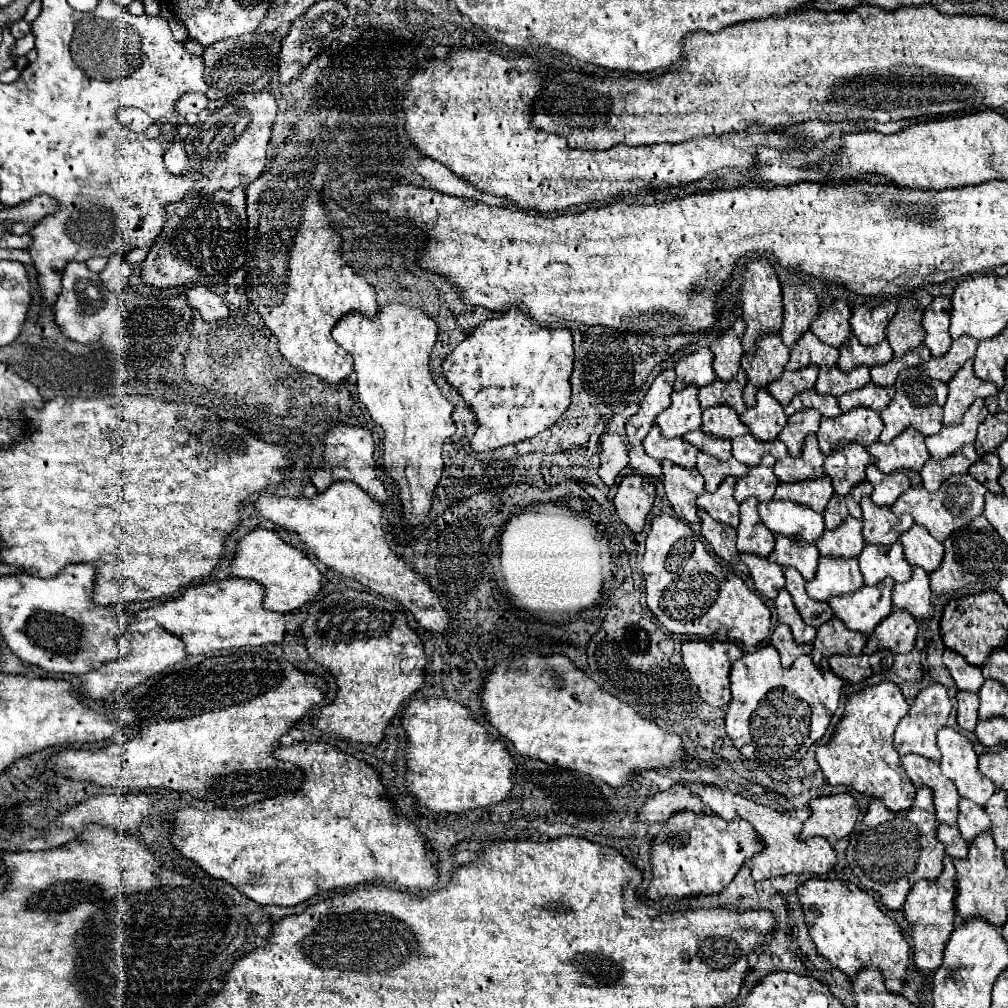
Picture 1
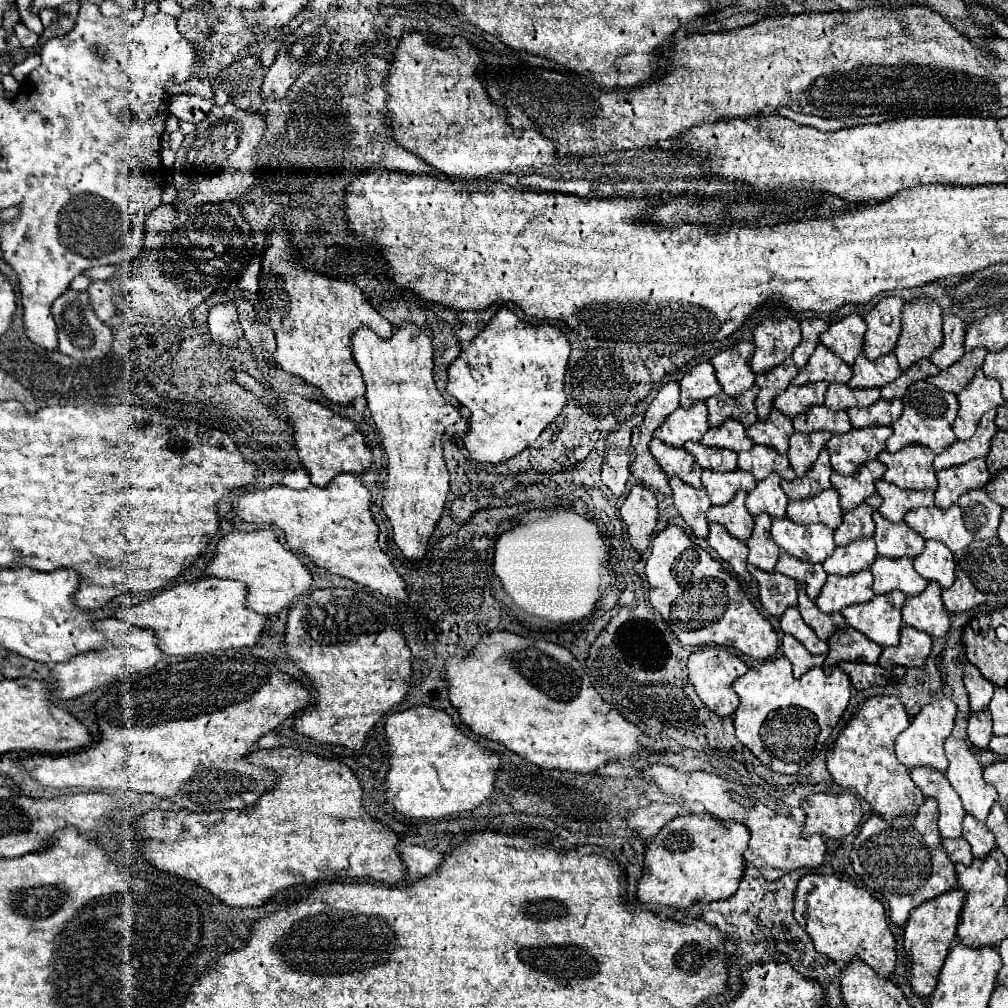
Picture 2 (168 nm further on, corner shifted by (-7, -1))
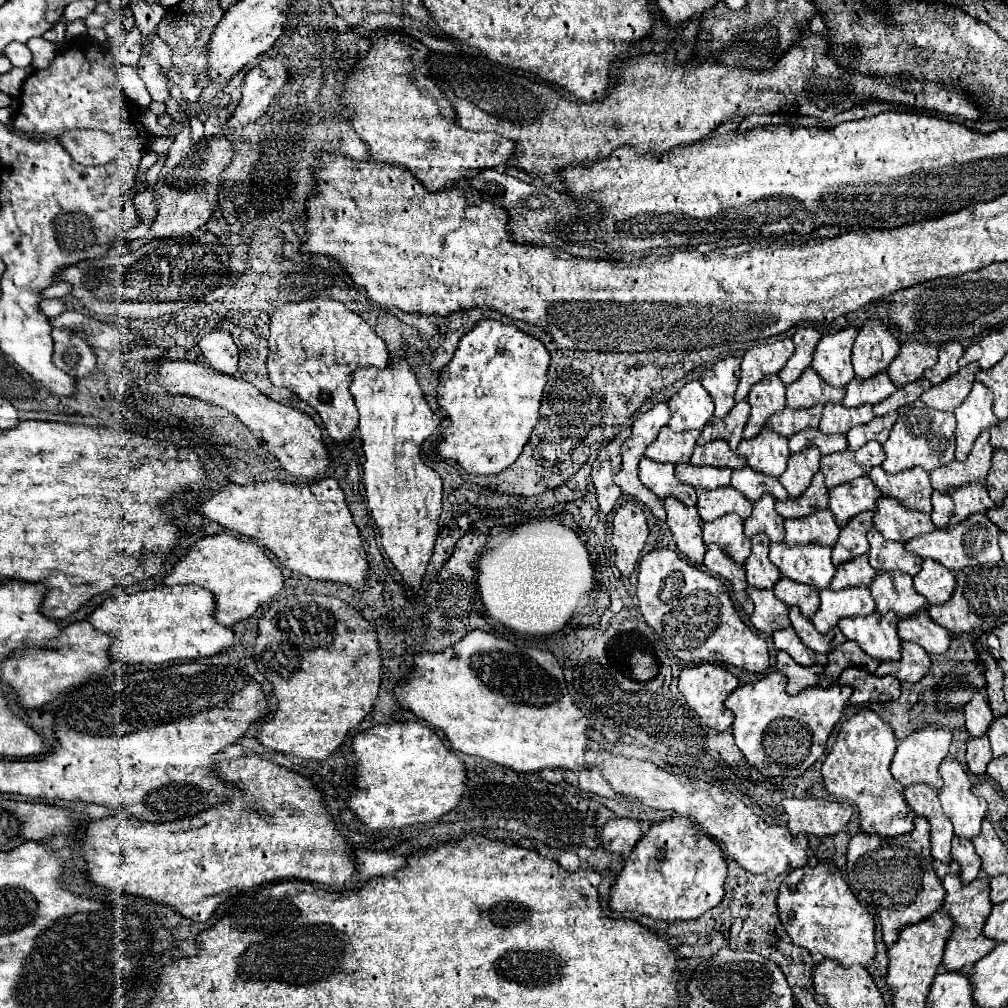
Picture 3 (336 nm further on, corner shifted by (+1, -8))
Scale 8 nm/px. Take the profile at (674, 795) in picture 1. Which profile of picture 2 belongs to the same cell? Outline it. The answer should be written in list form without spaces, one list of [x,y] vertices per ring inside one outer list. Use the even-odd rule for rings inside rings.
[[[651,803],[647,807],[639,807],[627,817],[627,827],[635,831],[639,837],[649,839],[659,833],[659,829],[669,823],[673,817],[681,813],[679,805],[667,805],[667,803]]]

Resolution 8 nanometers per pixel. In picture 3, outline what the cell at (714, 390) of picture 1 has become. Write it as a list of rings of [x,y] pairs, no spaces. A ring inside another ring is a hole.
[[[743,400],[733,406],[733,410],[725,418],[711,416],[711,420],[705,424],[701,436],[697,438],[697,444],[707,444],[713,440],[727,440],[729,446],[735,450],[737,444],[743,440],[743,428],[749,420],[749,402]]]

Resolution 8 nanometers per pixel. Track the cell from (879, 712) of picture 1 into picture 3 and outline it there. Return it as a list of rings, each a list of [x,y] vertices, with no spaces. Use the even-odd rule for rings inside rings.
[[[861,708],[847,720],[845,738],[835,740],[831,752],[823,762],[823,782],[829,794],[839,800],[847,800],[859,808],[861,830],[877,836],[899,836],[913,830],[915,812],[903,798],[903,786],[893,780],[889,772],[891,758],[895,754],[897,738],[893,730],[869,708]]]

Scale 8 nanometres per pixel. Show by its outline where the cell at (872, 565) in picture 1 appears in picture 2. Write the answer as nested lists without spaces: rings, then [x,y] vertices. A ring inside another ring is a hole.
[[[877,557],[875,563],[871,565],[871,573],[875,577],[873,583],[875,595],[885,595],[897,589],[907,597],[913,597],[923,593],[929,583],[913,569],[913,559],[909,557],[901,557],[901,559]]]

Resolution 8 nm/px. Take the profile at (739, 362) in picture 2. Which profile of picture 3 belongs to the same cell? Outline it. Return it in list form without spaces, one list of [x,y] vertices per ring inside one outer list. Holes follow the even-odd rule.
[[[739,358],[719,360],[701,376],[705,390],[711,394],[715,402],[715,416],[719,418],[723,418],[735,406],[733,396],[739,384],[739,362]]]

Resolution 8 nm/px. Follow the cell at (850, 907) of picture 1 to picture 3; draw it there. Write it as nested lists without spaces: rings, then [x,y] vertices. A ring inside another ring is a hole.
[[[819,862],[815,868],[805,866],[791,872],[781,882],[777,906],[785,932],[797,946],[809,950],[813,956],[829,958],[843,966],[867,966],[875,958],[875,920],[857,902],[835,864]]]

